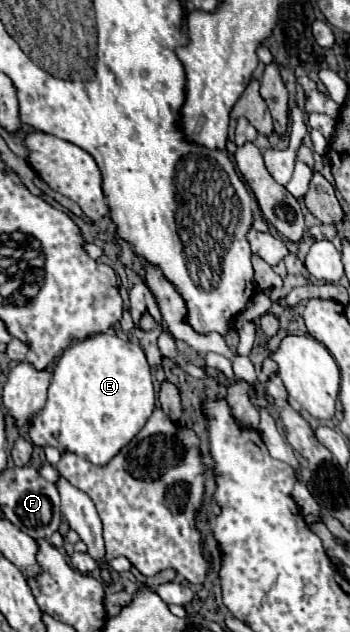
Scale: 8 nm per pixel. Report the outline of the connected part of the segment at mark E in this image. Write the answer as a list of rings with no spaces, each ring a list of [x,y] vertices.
[[[113,328],[69,346],[57,360],[47,404],[31,422],[31,442],[75,452],[103,466],[145,426],[156,405],[156,396],[145,352],[121,340]]]

